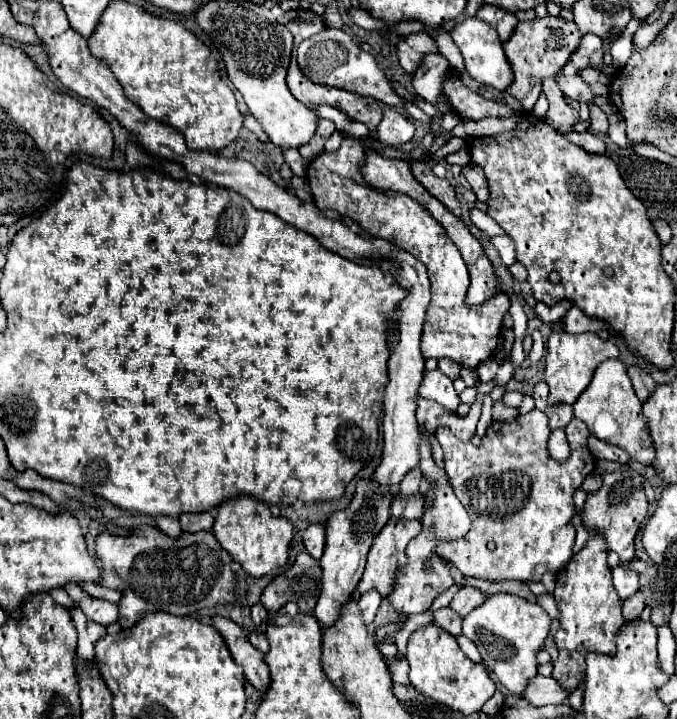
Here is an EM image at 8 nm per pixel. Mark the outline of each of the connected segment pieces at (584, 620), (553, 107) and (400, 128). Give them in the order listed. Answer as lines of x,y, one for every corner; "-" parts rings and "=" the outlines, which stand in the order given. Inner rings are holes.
590,537
586,547
576,553
568,565
558,571
558,583
554,589
554,599
560,609
560,633
556,635
556,645
560,657
554,661
552,677
560,683
566,693
572,693
584,683
584,659
586,653
616,653
614,637
624,625
622,603
612,585
612,573
606,565
608,549
604,539
=
544,79
542,81
542,91
544,91
544,95
550,103
544,121
548,121
560,133
572,131
572,123
576,121
576,115
574,115
572,107
566,103
564,93
558,89
556,81
554,79
=
386,109
384,117
378,125
378,141
386,147
398,147
402,143
408,143
414,137
414,123
410,119
406,119
400,111
396,109

